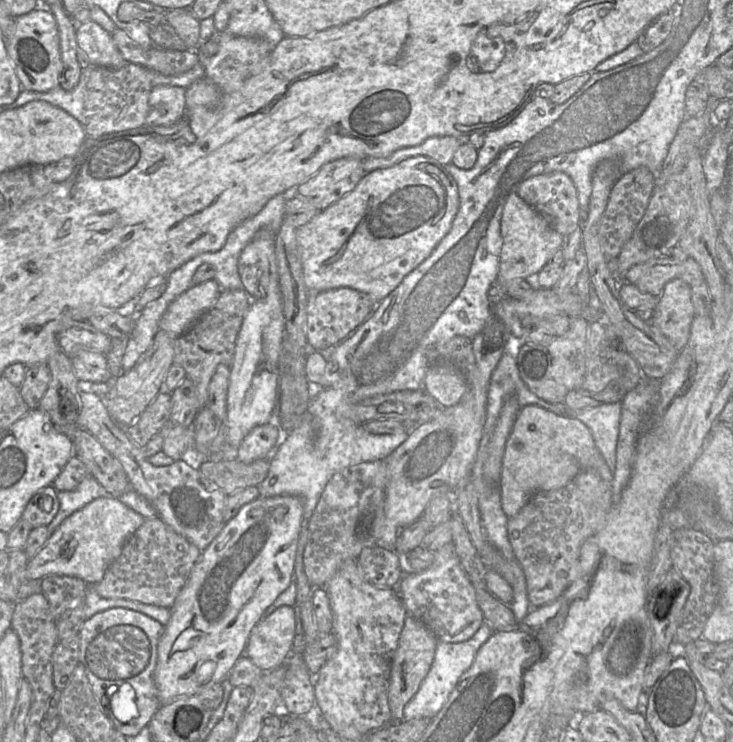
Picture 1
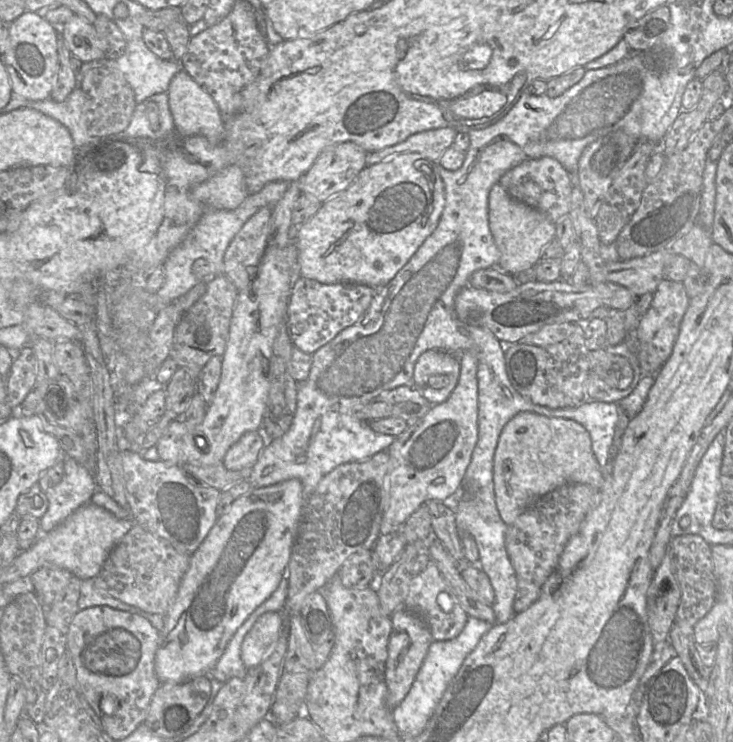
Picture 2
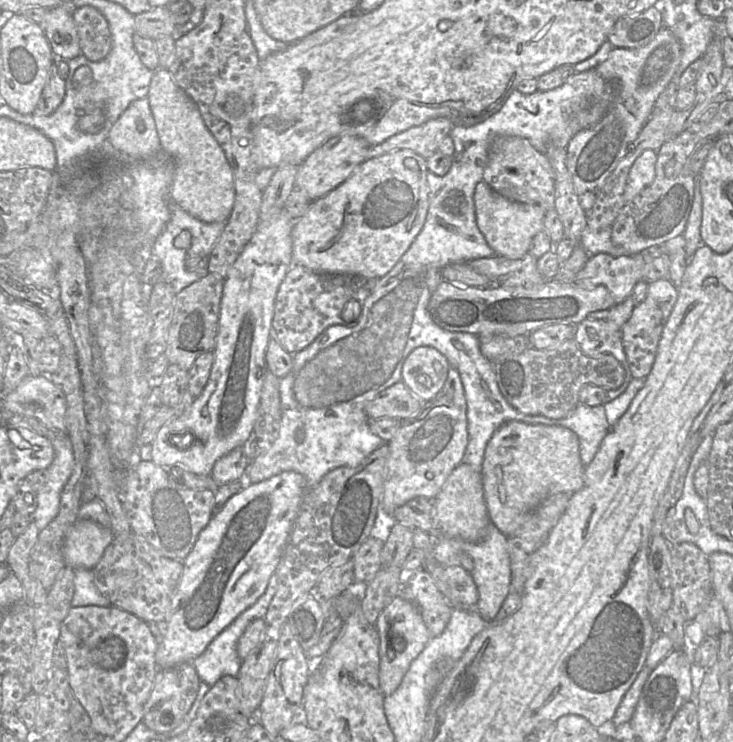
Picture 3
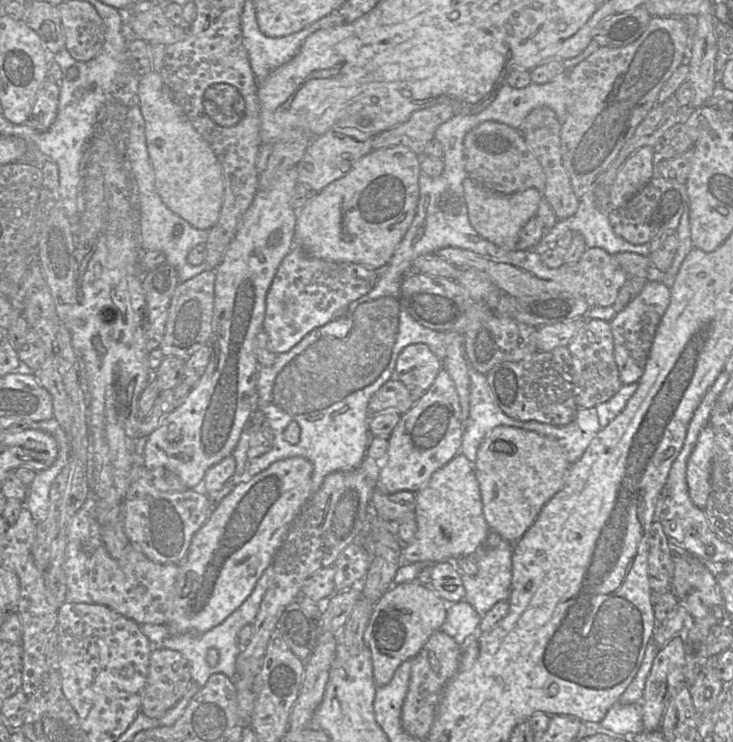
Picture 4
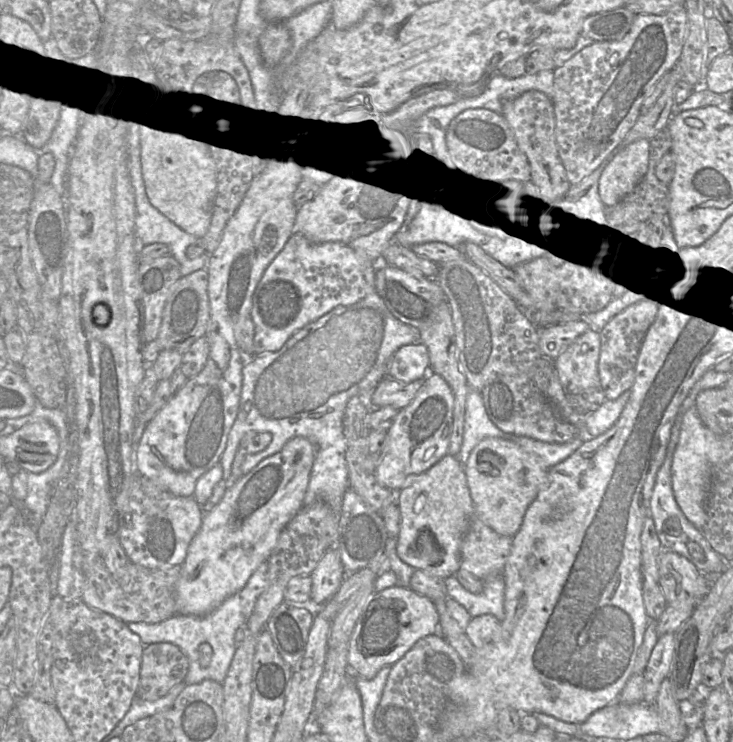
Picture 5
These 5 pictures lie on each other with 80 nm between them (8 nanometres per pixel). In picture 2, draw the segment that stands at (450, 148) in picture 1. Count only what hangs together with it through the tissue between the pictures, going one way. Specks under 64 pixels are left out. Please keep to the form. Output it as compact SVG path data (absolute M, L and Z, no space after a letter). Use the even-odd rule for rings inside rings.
M452 127L426 130L409 136L406 140L379 151L368 152L365 164L371 166L383 160L390 160L401 153L416 152L438 163L443 153L451 148L457 130Z

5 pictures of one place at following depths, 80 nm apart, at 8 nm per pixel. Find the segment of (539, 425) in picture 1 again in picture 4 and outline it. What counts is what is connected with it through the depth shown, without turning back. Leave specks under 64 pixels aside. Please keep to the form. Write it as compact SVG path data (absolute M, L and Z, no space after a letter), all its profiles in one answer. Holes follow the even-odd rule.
M498 426L483 439L473 466L487 524L512 543L527 532L545 504L562 489L571 463L556 440L517 427Z

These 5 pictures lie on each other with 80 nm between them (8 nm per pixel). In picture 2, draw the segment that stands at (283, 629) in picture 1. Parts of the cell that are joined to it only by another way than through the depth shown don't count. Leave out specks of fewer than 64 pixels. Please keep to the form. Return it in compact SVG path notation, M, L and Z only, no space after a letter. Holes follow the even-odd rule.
M280 611L265 613L257 619L241 644L241 659L247 668L262 662L278 641L281 628Z

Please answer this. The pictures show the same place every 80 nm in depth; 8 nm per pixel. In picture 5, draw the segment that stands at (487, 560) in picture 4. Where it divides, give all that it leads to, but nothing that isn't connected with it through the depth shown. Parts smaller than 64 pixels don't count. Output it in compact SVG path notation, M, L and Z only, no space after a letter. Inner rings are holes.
M503 574L483 581L484 588L479 594L467 591L455 576L446 577L444 582L447 595L460 603L472 617L491 614L500 621L505 618L505 578Z

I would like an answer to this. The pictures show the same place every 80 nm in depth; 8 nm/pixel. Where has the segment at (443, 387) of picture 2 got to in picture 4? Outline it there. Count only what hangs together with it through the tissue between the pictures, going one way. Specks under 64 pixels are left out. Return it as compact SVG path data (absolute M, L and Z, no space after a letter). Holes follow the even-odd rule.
M411 344L399 354L392 379L426 392L442 369L442 360L428 345Z

